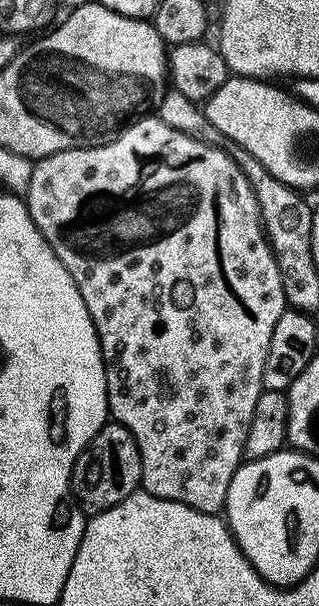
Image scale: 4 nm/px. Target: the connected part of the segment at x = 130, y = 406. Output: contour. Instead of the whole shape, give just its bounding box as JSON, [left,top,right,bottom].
[24,114,288,513]

